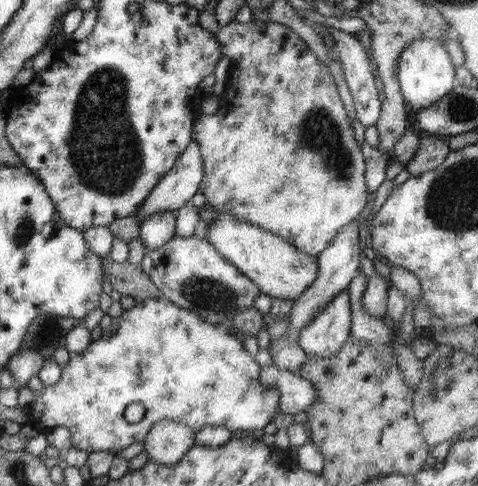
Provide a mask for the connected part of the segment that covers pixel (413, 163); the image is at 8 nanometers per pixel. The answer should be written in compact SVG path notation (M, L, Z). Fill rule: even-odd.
M424 136L419 143L420 146L418 145L414 156L406 164L410 176L440 167L451 151L450 146L442 138L436 138L436 136Z

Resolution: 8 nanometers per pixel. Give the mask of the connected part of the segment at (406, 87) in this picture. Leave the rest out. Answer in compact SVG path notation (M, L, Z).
M424 38L416 40L413 44L403 50L402 58L399 60L399 83L403 96L412 108L428 108L443 99L455 86L456 67L450 60L448 52L437 39Z

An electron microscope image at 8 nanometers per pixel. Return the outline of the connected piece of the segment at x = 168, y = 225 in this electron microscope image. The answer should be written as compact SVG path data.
M160 211L140 223L138 234L148 250L155 250L176 235L175 211Z

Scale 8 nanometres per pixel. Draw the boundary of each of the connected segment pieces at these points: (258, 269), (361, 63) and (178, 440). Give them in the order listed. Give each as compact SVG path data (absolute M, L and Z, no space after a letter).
M220 212L218 218L199 234L211 241L223 257L272 299L298 299L319 278L318 256L308 255L275 233L240 220L231 213Z
M328 27L327 31L338 47L338 60L353 98L356 116L365 127L374 126L380 118L381 102L370 65L372 59L352 33L335 27Z
M162 419L152 427L147 438L143 440L144 450L148 453L149 460L174 466L179 464L194 444L197 444L194 434L186 424Z

